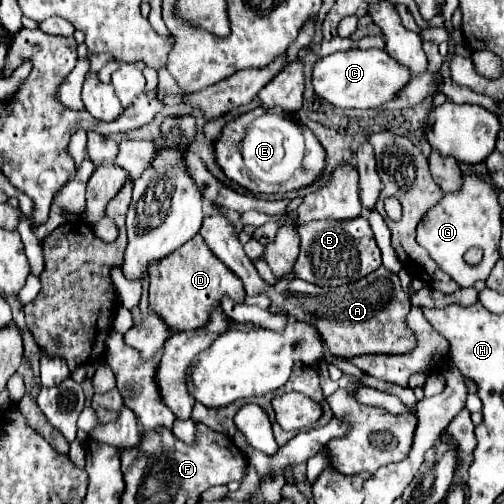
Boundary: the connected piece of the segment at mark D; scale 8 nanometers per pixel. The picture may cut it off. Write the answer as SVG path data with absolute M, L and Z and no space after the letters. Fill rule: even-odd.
M202 236L186 242L178 252L172 252L154 268L150 266L150 312L162 316L164 324L170 324L172 332L188 332L206 326L210 312L220 306L222 298L228 296L236 304L242 304L246 298L242 280L230 272L206 246Z

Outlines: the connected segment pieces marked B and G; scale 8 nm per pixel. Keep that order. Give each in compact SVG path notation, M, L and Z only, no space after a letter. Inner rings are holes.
M364 216L354 220L312 220L298 228L300 254L294 266L294 276L316 286L344 286L356 282L378 266L382 266L380 248L376 246L370 224Z
M472 174L464 176L464 186L456 194L446 194L434 208L426 212L426 216L418 224L418 244L428 250L432 260L450 274L462 288L472 286L476 280L486 280L500 258L498 244L502 234L502 220L500 220L502 206L496 200L496 192L482 180ZM470 246L480 246L484 250L484 258L480 264L472 266L464 262L462 254Z

